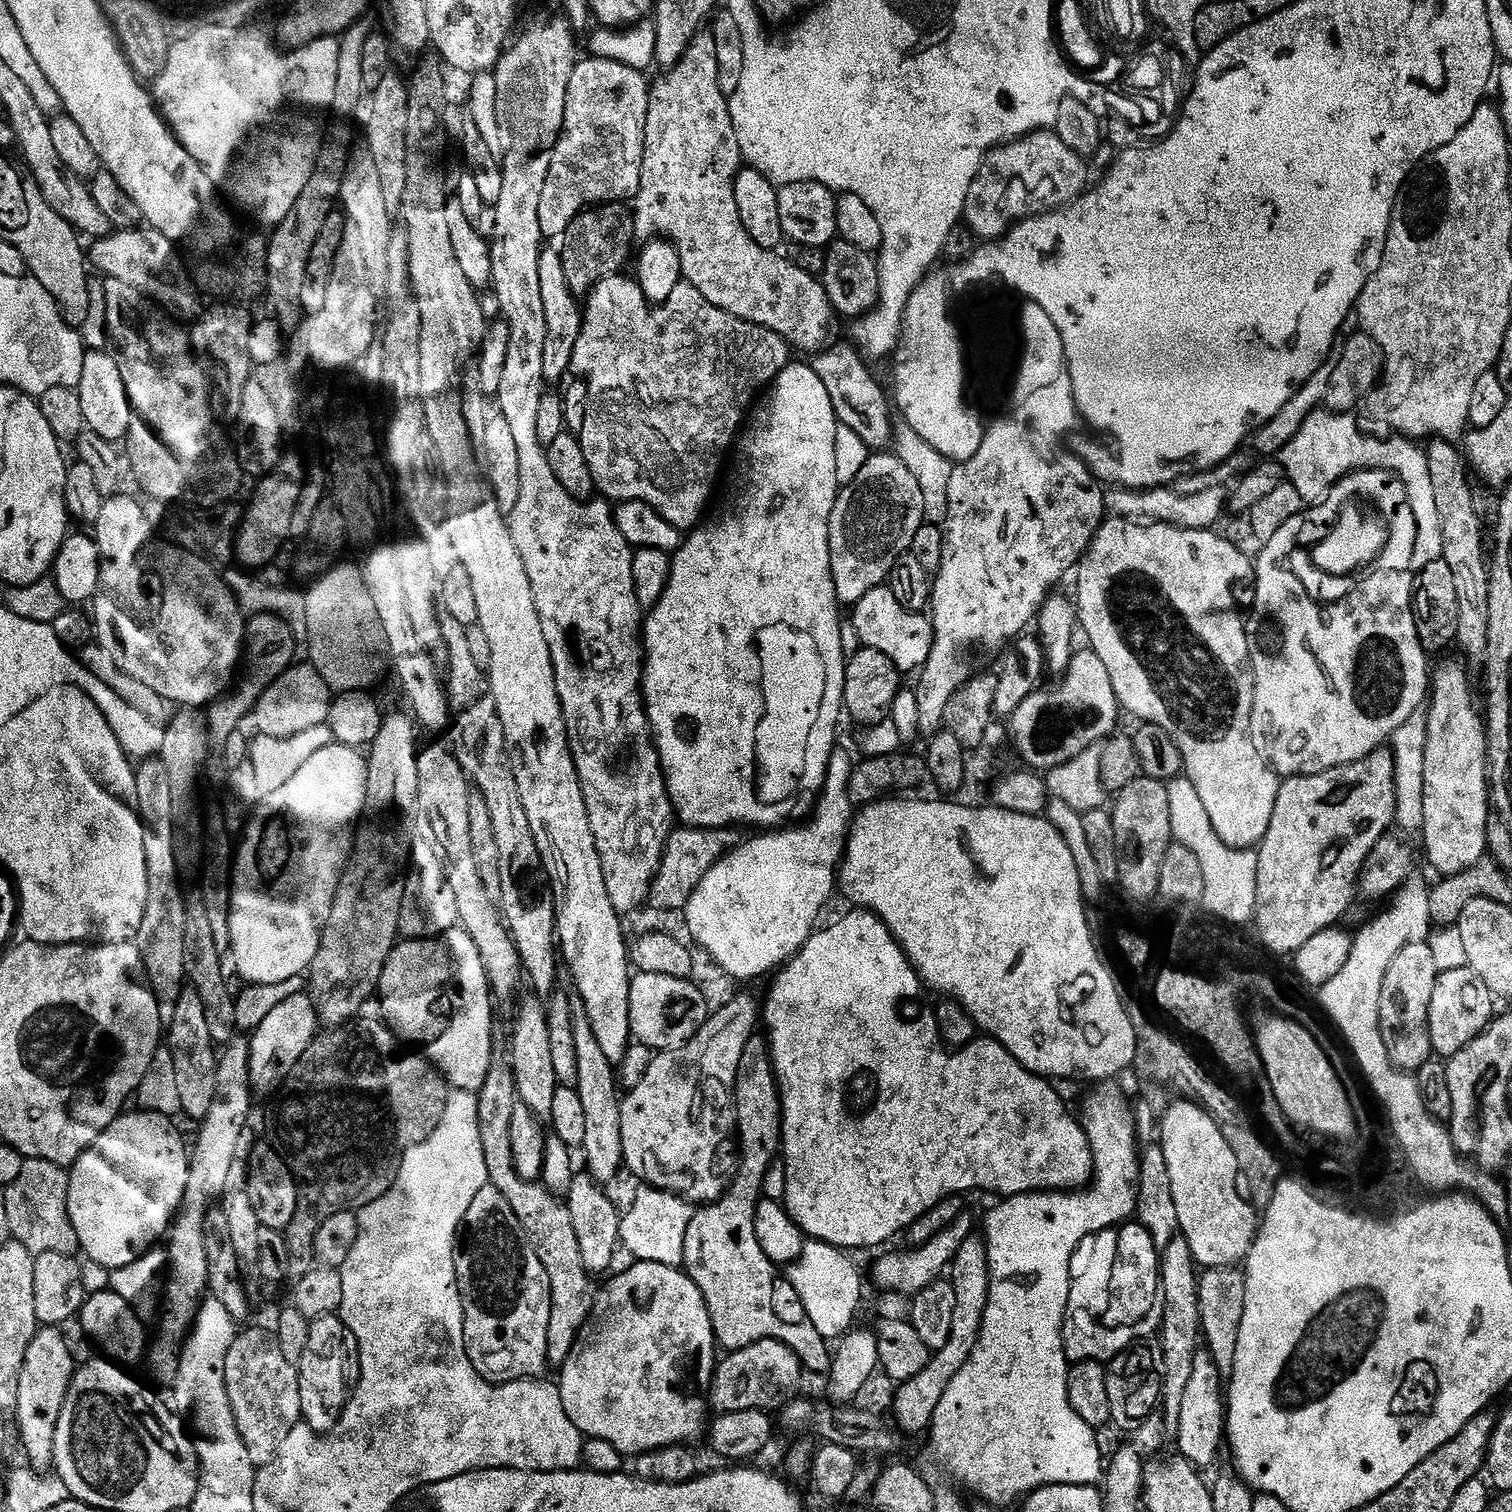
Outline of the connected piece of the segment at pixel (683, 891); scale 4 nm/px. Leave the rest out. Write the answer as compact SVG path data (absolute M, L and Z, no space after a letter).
M677 827L668 836L668 846L664 850L664 860L656 877L652 879L652 889L648 895L647 907L657 908L660 912L679 913L690 902L690 894L706 878L706 874L721 858L733 852L737 844L741 843L735 827L730 828L689 828Z

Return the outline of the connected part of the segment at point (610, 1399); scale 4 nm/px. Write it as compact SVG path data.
M645 1260L632 1262L632 1265L625 1272L618 1273L605 1288L603 1285L599 1289L596 1307L592 1309L588 1323L584 1331L581 1332L580 1339L573 1346L572 1352L566 1358L566 1362L559 1369L558 1387L562 1406L566 1410L570 1422L574 1422L574 1426L578 1426L578 1430L584 1433L585 1437L592 1439L593 1436L596 1440L605 1440L610 1447L617 1448L622 1455L628 1456L627 1458L641 1456L642 1453L652 1452L655 1448L665 1448L675 1444L691 1445L696 1442L692 1440L698 1439L703 1432L705 1435L710 1424L710 1393L712 1391L712 1378L716 1375L718 1363L716 1352L718 1353L718 1345L710 1322L710 1314L706 1310L706 1302L696 1283L688 1277L687 1271L662 1266L658 1262L646 1262Z

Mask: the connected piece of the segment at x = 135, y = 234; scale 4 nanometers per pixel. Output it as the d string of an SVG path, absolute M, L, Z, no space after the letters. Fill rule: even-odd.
M149 228L121 229L95 239L88 248L89 265L107 279L120 281L138 290L141 297L150 298L162 306L172 317L191 321L199 317L201 295L186 271L178 266L175 243L164 234Z

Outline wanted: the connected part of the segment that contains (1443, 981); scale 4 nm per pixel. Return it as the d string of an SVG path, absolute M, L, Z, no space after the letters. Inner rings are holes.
M1467 966L1461 968L1447 968L1436 977L1434 998L1430 998L1430 1042L1433 1053L1440 1058L1450 1058L1458 1054L1474 1038L1492 1023L1494 997L1492 991L1474 974L1474 970Z

